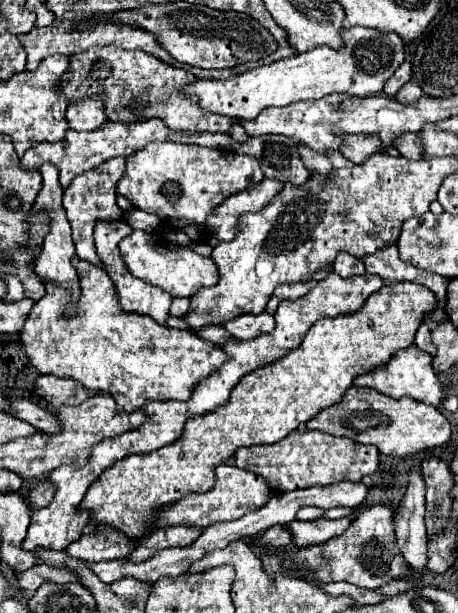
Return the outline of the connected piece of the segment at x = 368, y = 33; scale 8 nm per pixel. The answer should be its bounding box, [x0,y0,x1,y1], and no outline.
[182,27,404,119]

